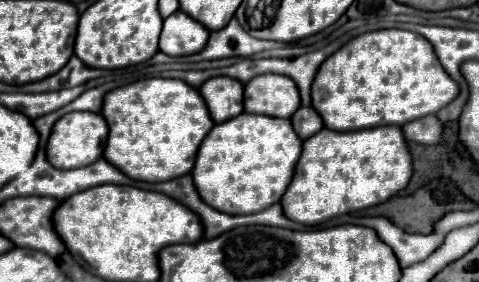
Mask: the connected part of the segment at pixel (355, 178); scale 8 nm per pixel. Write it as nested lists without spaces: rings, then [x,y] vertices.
[[[378,126],[356,132],[322,128],[302,142],[302,154],[280,204],[286,218],[304,226],[318,226],[330,218],[386,202],[406,188],[410,176],[412,156],[402,136],[402,128]]]

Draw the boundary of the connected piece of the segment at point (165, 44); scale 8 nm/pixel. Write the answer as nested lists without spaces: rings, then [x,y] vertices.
[[[174,12],[174,16],[164,20],[164,30],[160,36],[160,50],[168,56],[190,56],[206,46],[210,30],[198,24],[184,12]]]

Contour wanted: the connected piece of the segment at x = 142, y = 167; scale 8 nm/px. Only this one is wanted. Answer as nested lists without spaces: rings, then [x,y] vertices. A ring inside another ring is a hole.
[[[166,78],[138,80],[128,86],[110,90],[104,96],[100,114],[104,116],[110,130],[106,138],[104,158],[128,178],[142,180],[142,182],[166,182],[188,174],[194,166],[198,146],[214,126],[200,92],[196,88],[190,88],[182,80],[166,80]]]

